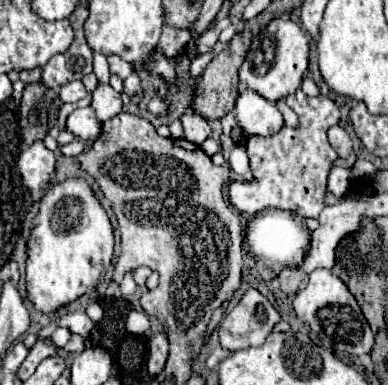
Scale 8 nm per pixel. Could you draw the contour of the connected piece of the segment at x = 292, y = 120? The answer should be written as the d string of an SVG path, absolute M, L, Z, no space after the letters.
M280 100L280 102L276 102L276 106L278 106L278 110L280 110L282 116L284 116L284 124L290 126L290 128L296 128L296 126L298 126L298 116L286 106L286 102Z

